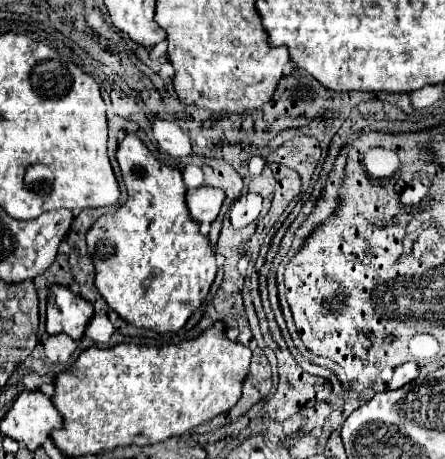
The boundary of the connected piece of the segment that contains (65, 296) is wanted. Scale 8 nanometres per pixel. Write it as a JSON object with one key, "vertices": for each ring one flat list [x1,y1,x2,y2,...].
{"vertices":[[54,284,50,288,46,306,48,334,68,334,72,340,80,340,92,314,92,304,86,302,82,296,72,294,66,286]]}

